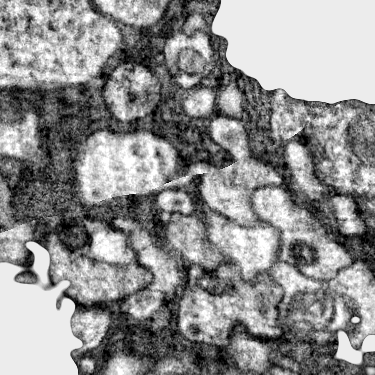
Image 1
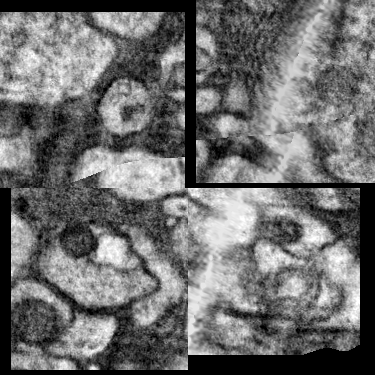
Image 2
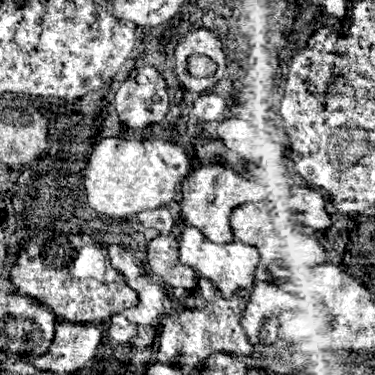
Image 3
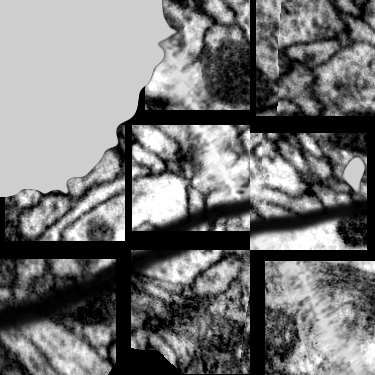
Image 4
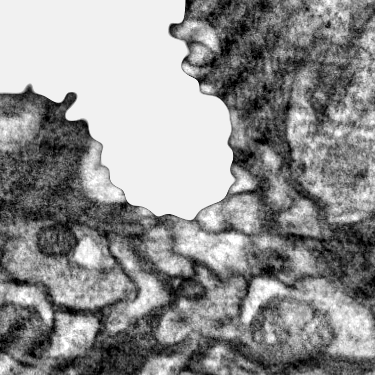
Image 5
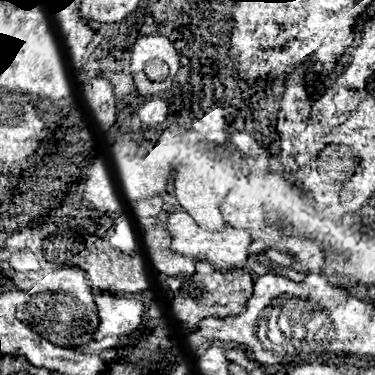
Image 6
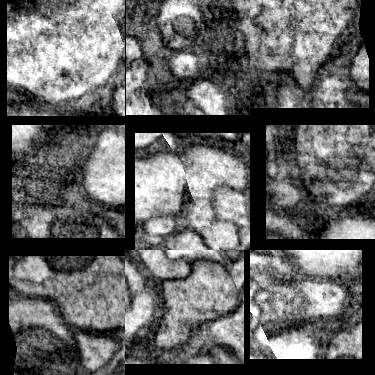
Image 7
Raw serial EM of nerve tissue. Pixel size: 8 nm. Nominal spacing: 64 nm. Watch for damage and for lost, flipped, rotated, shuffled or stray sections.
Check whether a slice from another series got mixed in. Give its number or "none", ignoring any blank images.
4

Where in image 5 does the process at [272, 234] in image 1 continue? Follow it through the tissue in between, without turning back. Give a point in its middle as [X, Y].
[226, 254]

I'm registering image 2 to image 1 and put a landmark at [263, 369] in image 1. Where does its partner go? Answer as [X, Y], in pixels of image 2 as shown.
[248, 346]

